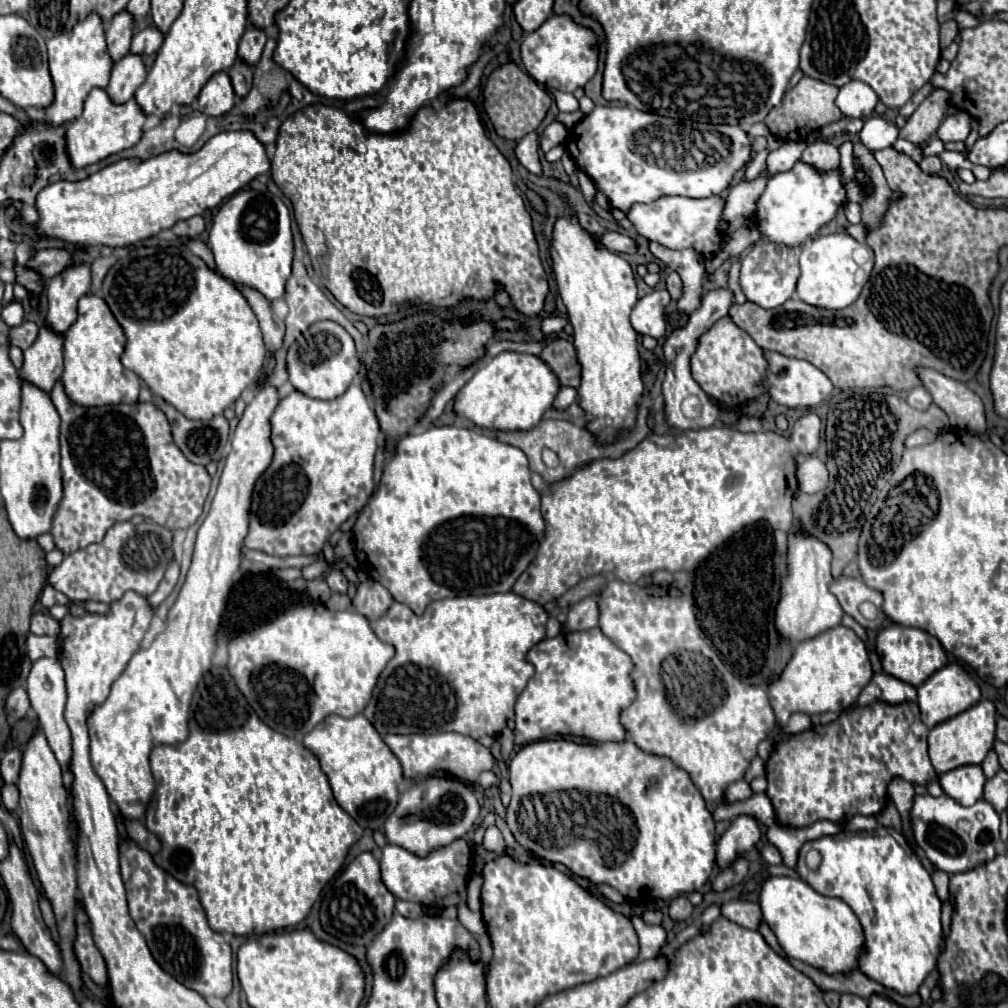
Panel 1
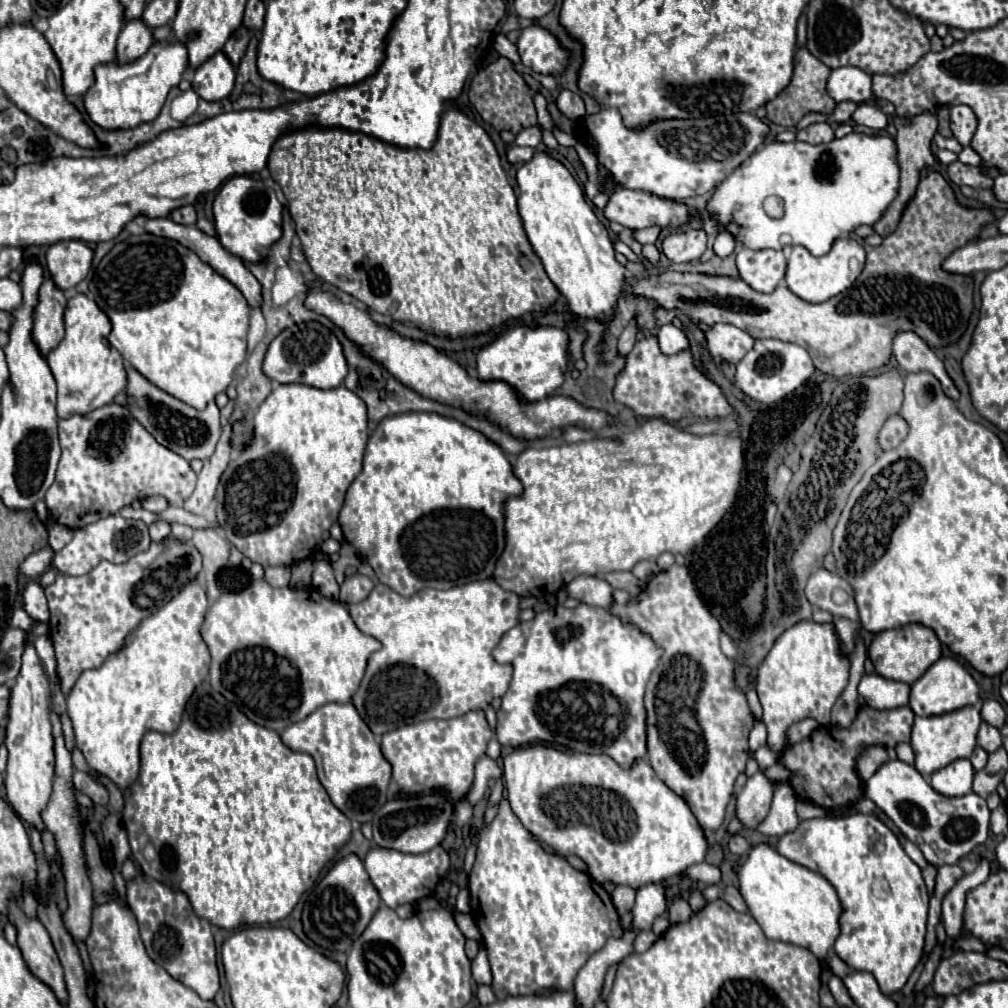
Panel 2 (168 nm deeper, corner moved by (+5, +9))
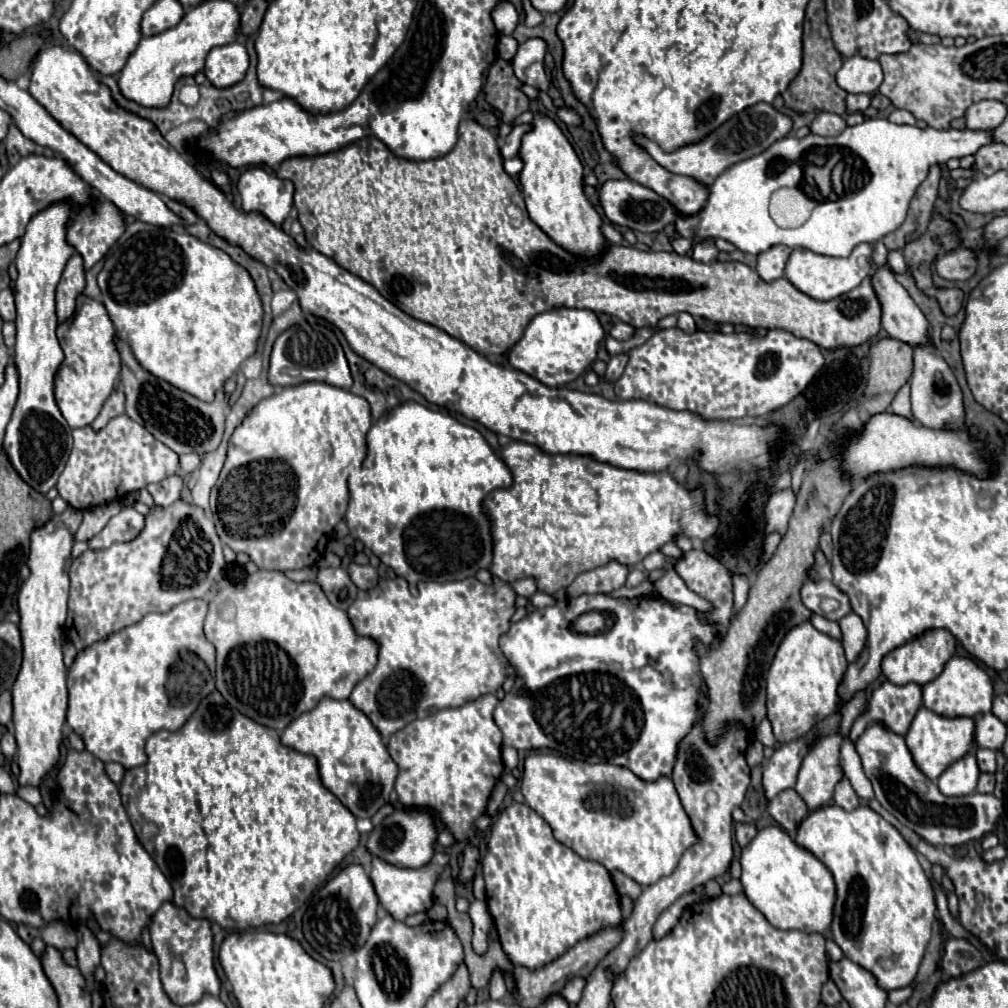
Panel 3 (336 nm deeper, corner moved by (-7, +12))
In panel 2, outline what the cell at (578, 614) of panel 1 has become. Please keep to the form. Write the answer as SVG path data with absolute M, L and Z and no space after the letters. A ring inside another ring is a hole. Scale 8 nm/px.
M584 574L574 578L566 586L568 596L578 598L584 604L602 606L602 608L612 606L612 590L614 588L604 578L600 578L600 576L584 576Z

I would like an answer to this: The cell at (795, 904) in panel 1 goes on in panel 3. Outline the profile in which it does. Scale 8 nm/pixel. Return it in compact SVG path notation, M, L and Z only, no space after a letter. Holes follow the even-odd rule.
M770 825L758 831L758 835L752 839L752 843L748 847L742 849L742 887L746 897L750 899L750 903L776 927L776 929L796 929L796 931L804 931L804 933L828 933L830 925L832 925L832 917L834 917L834 901L836 901L836 885L834 885L834 877L828 871L828 867L824 867L824 863L820 863L810 851L804 851L802 847L798 847L782 827L778 825Z

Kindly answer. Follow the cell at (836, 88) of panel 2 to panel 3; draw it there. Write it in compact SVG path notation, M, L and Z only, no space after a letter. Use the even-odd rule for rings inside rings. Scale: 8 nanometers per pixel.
M856 55L844 61L842 69L836 73L836 81L846 93L874 95L882 83L882 67L878 61Z

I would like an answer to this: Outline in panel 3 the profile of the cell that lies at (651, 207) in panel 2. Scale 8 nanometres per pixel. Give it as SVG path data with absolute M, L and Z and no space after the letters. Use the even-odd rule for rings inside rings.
M622 179L622 181L606 181L600 189L600 203L606 213L606 217L614 225L630 227L632 231L642 231L642 233L656 233L662 231L666 225L672 225L678 217L676 209L658 193L654 193L650 187L644 187L636 181Z

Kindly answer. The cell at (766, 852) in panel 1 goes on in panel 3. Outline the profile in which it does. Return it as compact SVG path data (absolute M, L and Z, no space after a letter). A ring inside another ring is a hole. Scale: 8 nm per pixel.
M838 805L820 807L800 823L796 843L820 859L834 875L836 905L830 931L844 955L876 975L882 989L892 991L908 987L918 973L932 937L932 925L936 921L934 889L918 861L916 851L904 841L896 827L892 827L870 807L858 807L854 811L844 811Z

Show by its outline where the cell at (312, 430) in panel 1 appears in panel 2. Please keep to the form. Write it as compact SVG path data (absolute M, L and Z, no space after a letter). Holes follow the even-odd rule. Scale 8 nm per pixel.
M280 384L272 390L272 394L258 406L256 414L252 416L252 438L246 444L246 448L228 464L228 468L222 472L220 476L220 484L216 488L214 500L216 500L216 520L218 520L218 528L222 530L224 538L236 546L246 558L250 558L252 562L266 566L294 566L300 560L306 560L314 546L320 542L322 534L338 520L338 512L344 504L344 494L350 486L350 482L360 474L362 470L362 456L364 456L364 448L368 442L368 416L366 416L366 406L364 402L350 392L346 386L338 386L332 390L320 390L320 388L312 388L306 384Z

